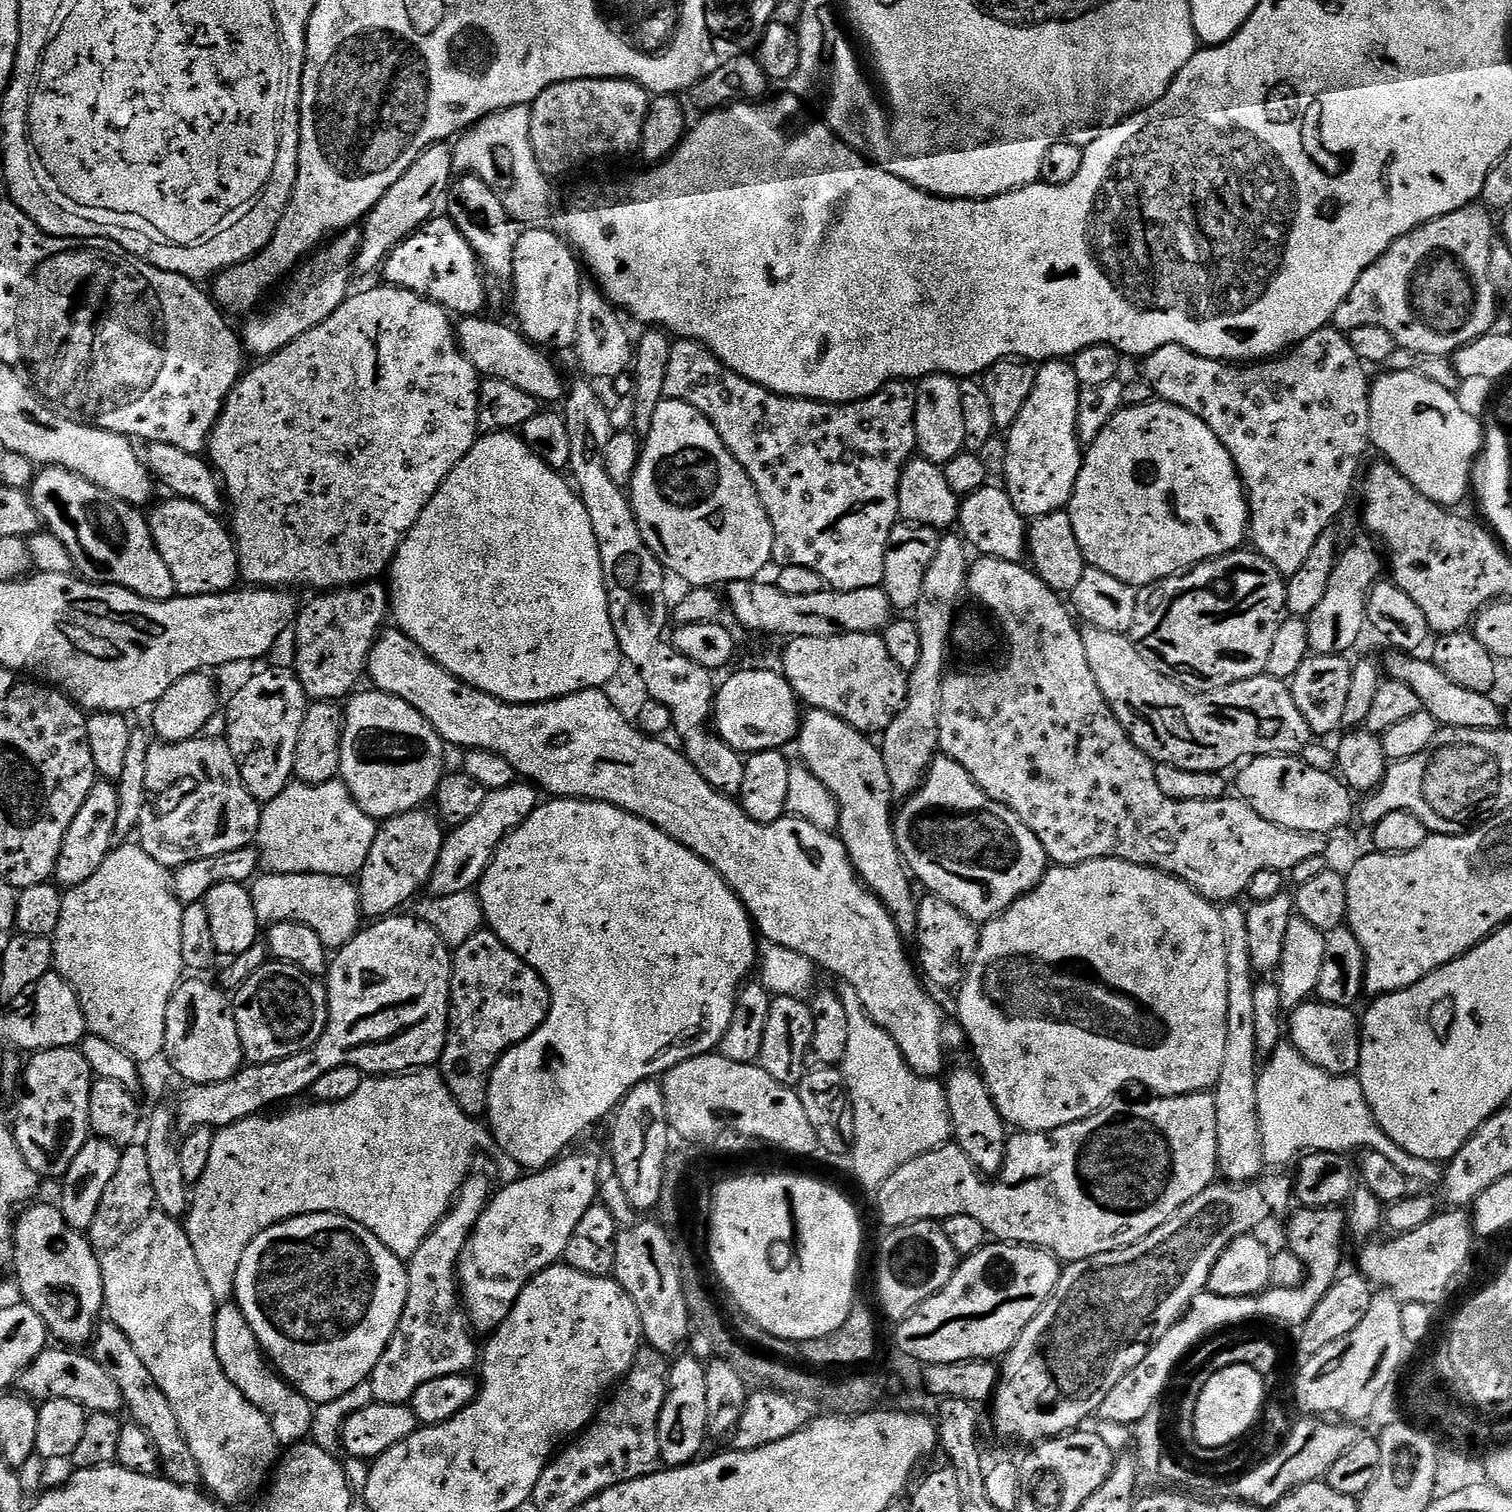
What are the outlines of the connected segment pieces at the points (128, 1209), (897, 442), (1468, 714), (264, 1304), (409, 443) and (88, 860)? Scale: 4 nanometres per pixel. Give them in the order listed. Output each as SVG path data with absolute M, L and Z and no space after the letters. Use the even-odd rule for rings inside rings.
M142 1144L127 1145L121 1153L118 1173L107 1186L100 1214L95 1216L88 1229L88 1237L93 1247L102 1252L119 1247L155 1209L155 1202L148 1149Z
M677 339L675 343L672 345L672 354L670 356L670 366L666 370L666 386L664 387L664 395L669 400L686 400L689 402L699 401L699 396L703 394L704 388L716 388L716 396L712 396L708 400L708 404L701 403L699 405L699 409L701 414L710 421L718 430L718 434L722 438L722 442L725 446L730 450L730 454L735 458L740 465L744 467L744 472L750 478L750 482L753 486L756 487L756 493L758 494L758 498L762 502L762 506L766 510L766 514L770 518L770 522L772 523L772 529L774 530L774 534L776 535L776 545L772 547L772 558L773 561L780 568L785 568L786 566L806 566L806 570L814 570L817 572L820 577L823 578L825 585L829 589L835 590L837 592L849 592L850 590L866 590L867 588L878 588L881 587L884 583L884 567L886 566L886 554L888 553L888 543L890 542L890 534L892 531L896 529L897 523L900 520L900 507L898 506L898 490L900 489L900 476L904 473L904 468L907 467L909 460L913 459L914 453L917 451L916 446L916 389L917 385L915 383L909 382L907 380L894 380L889 383L886 390L881 390L876 393L874 396L868 396L864 400L856 400L853 404L826 404L819 400L795 400L793 396L780 396L776 392L771 392L770 390L766 390L762 386L758 386L757 384L749 384L747 380L741 378L738 374L734 374L734 370L730 370L724 364L720 363L719 360L716 359L715 356L712 355L711 352L708 351L707 348L704 347L703 344L700 344L696 340L682 340ZM744 392L748 395L748 405L744 408L744 425L739 428L738 425L735 424L734 421L731 420L730 417L735 414L736 407L739 406L740 403L744 400Z
M1399 650L1391 653L1388 660L1387 675L1394 680L1406 682L1414 694L1418 694L1423 709L1435 718L1437 725L1456 729L1494 729L1499 731L1505 727L1504 710L1498 706L1491 695L1472 692L1458 686L1448 678L1437 665L1428 659L1416 660L1415 655L1405 654Z
M311 1212L305 1216L295 1216L284 1220L280 1224L275 1224L273 1228L267 1228L266 1231L256 1235L255 1240L244 1252L240 1263L234 1285L234 1300L240 1305L242 1314L246 1314L246 1322L250 1322L261 1348L270 1357L271 1363L275 1365L280 1375L297 1392L301 1392L306 1399L312 1401L313 1405L332 1406L335 1400L340 1400L347 1392L354 1391L363 1380L365 1383L378 1366L384 1353L387 1352L388 1344L400 1324L404 1307L408 1301L408 1270L405 1261L401 1260L399 1256L395 1256L373 1232L366 1230L366 1226L345 1216L339 1216L336 1212Z
M383 287L372 288L369 292L360 292L357 296L356 293L349 295L344 304L330 318L326 318L326 322L322 322L317 328L310 329L305 336L299 336L295 342L283 348L276 355L267 357L263 362L257 363L260 365L252 373L249 371L241 379L240 383L233 388L232 393L228 396L228 400L224 403L223 410L220 411L220 417L216 420L215 427L212 428L212 435L208 437L206 445L206 452L210 457L212 467L216 469L226 489L227 499L230 501L230 512L232 508L232 524L230 523L230 528L234 533L236 550L240 554L240 575L245 581L247 579L249 580L249 585L277 590L297 590L296 588L348 590L353 586L379 581L381 579L380 575L383 572L385 575L391 569L393 561L396 558L396 552L400 549L400 544L403 543L408 531L414 527L418 522L418 518L424 513L425 506L432 501L434 494L444 485L445 478L456 469L458 462L462 462L464 455L476 445L478 429L480 428L480 385L482 380L475 366L469 362L467 356L460 350L459 343L456 339L453 317L447 308L434 303L433 300L427 300L425 296L419 296L405 288Z
M97 782L88 792L82 810L78 810L74 822L70 822L70 830L62 842L62 850L58 854L54 873L57 885L71 890L80 884L85 884L94 874L98 874L98 866L102 866L102 862L106 862L106 858L114 847L118 808L119 794L115 783Z

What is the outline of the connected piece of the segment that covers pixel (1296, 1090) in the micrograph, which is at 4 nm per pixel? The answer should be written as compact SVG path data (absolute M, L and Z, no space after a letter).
M1281 1042L1263 1065L1258 1082L1258 1114L1264 1139L1264 1158L1269 1165L1288 1163L1291 1165L1297 1158L1309 1152L1352 1154L1352 1151L1355 1153L1357 1150L1369 1148L1378 1154L1386 1154L1386 1158L1390 1158L1390 1162L1394 1162L1394 1166L1398 1166L1398 1170L1402 1170L1402 1174L1410 1182L1421 1180L1424 1184L1439 1185L1443 1181L1446 1171L1443 1163L1426 1158L1414 1158L1406 1154L1406 1150L1399 1148L1381 1130L1368 1109L1364 1091L1355 1075L1331 1076L1326 1070L1311 1064L1291 1042Z

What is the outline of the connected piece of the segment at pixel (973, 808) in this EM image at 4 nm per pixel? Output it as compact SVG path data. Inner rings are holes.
M940 754L935 757L920 789L908 798L903 803L903 806L904 809L901 812L899 809L899 812L895 815L894 827L896 830L896 845L900 848L900 855L903 856L909 873L917 881L920 879L928 887L927 891L931 895L937 896L939 900L950 902L950 906L954 906L963 916L968 917L973 922L987 922L996 919L997 916L1001 916L1021 896L1028 895L1039 884L1040 880L1043 879L1045 872L1050 867L1050 861L1046 850L1042 846L1042 842L1038 842L1036 835L1021 822L1018 814L1011 812L1004 804L991 800L978 786L978 782L974 782L974 778L970 778L970 774L966 774L966 770L962 770L962 766L958 766L958 762L954 762L948 756Z

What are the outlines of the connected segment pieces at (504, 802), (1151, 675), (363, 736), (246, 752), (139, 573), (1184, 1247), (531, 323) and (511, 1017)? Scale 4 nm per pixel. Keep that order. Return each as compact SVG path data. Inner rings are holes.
M517 782L509 788L489 792L486 802L482 804L482 810L478 810L474 818L447 833L444 849L440 852L440 858L432 871L431 895L439 898L472 892L495 860L500 843L518 826L522 826L526 818L530 818L530 814L534 814L534 810L542 800L542 796L539 795L541 796L541 793L528 782Z
M1088 626L1081 631L1080 637L1086 646L1086 662L1090 662L1090 670L1094 670L1094 682L1098 682L1098 690L1102 690L1110 710L1116 716L1116 721L1124 727L1126 734L1134 742L1134 746L1138 746L1138 750L1142 750L1142 754L1146 754L1156 764L1169 764L1178 770L1190 770L1191 772L1218 772L1224 774L1227 773L1227 768L1234 767L1233 769L1235 769L1241 762L1247 762L1257 756L1294 756L1303 753L1304 749L1313 743L1314 733L1312 727L1308 725L1306 718L1302 718L1302 710L1298 710L1298 702L1294 702L1291 687L1285 681L1275 680L1274 677L1265 674L1232 684L1229 688L1219 692L1205 694L1185 688L1184 685L1177 684L1176 681L1166 678L1158 670L1154 670L1154 666L1150 666L1150 662L1146 662L1146 658L1142 658L1142 654L1139 653L1135 643L1123 632L1111 632L1110 630Z
M379 690L357 691L347 701L340 776L358 806L377 822L417 811L437 795L444 769L444 739L402 698Z
M268 668L260 672L228 704L228 733L226 739L240 767L245 786L257 802L267 802L282 794L293 783L296 771L296 751L304 715L310 707L308 696L300 685L295 671L284 668Z
M55 466L41 467L35 473L35 479L30 485L30 495L34 510L40 515L41 525L50 535L58 538L58 542L62 542L62 546L68 551L68 557L74 562L75 571L83 579L93 584L111 584L125 588L147 600L171 600L177 595L174 578L166 562L162 562L162 552L157 548L152 532L148 529L145 513L139 507L103 495L100 488L94 486L94 482Z
M1264 1178L1259 1182L1239 1186L1227 1182L1213 1183L1212 1187L1207 1188L1202 1195L1191 1200L1174 1219L1162 1225L1157 1232L1153 1232L1144 1240L1139 1240L1137 1244L1132 1244L1129 1248L1119 1248L1089 1260L1071 1261L1063 1269L1060 1287L1048 1299L1048 1305L1035 1316L1030 1322L1030 1326L1026 1326L1026 1330L1022 1332L1016 1345L1011 1348L1007 1356L1003 1357L1002 1363L999 1365L998 1383L990 1401L992 1424L996 1427L997 1434L1000 1436L1013 1436L1014 1439L1021 1440L1024 1444L1032 1444L1035 1440L1048 1440L1051 1436L1060 1438L1067 1433L1075 1432L1081 1427L1080 1423L1083 1420L1088 1420L1091 1416L1095 1417L1100 1411L1102 1402L1106 1402L1110 1390L1114 1390L1114 1386L1118 1386L1118 1382L1122 1382L1122 1378L1131 1368L1141 1364L1146 1358L1146 1354L1150 1354L1150 1350L1156 1346L1158 1341L1180 1321L1180 1317L1188 1311L1189 1306L1194 1302L1194 1298L1207 1289L1211 1270L1214 1269L1215 1263L1222 1257L1223 1252L1238 1237L1255 1233L1257 1231L1255 1228L1267 1218L1268 1192L1284 1192L1287 1188L1289 1191L1289 1181L1287 1184L1284 1180L1272 1181L1268 1179Z
M528 226L521 231L514 251L510 288L516 299L515 323L524 339L544 350L571 349L579 334L582 264L571 243L560 236L548 226Z
M481 930L475 932L465 944L459 945L455 949L452 957L452 1003L450 1005L450 1031L446 1043L443 1045L444 1054L440 1059L438 1071L448 1084L448 1089L454 1094L456 1101L462 1106L462 1110L467 1112L469 1116L476 1118L485 1111L488 1103L488 1086L490 1083L490 1070L496 1067L497 1059L513 1048L515 1044L521 1044L526 1038L530 1038L540 1027L544 1021L548 1019L550 1011L550 997L548 987L544 985L544 980L530 967L522 958L518 958L518 954L514 954L499 940L491 930Z

